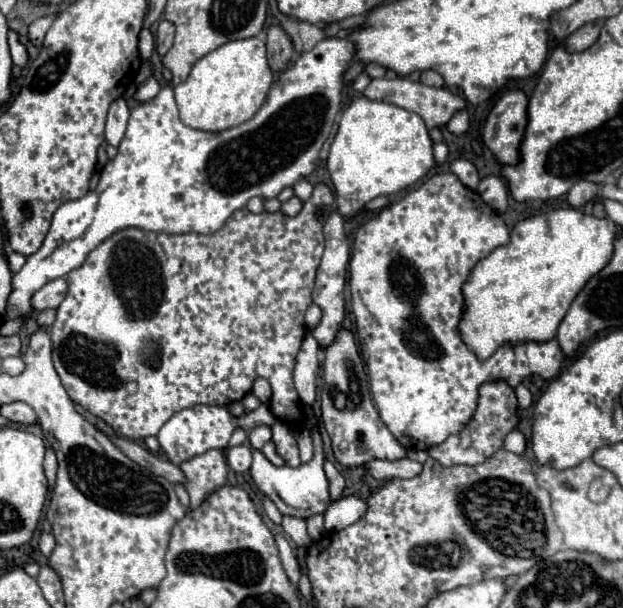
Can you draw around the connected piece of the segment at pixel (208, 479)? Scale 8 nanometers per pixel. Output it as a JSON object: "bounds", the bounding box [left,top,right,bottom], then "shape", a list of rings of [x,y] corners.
{"bounds":[179,450,227,508],"shape":[[[207,450],[191,460],[179,464],[185,474],[185,488],[191,496],[191,508],[197,508],[201,500],[227,482],[227,458],[225,450]]]}

